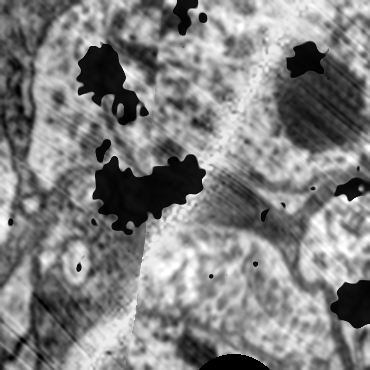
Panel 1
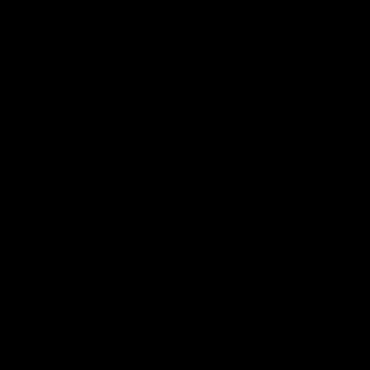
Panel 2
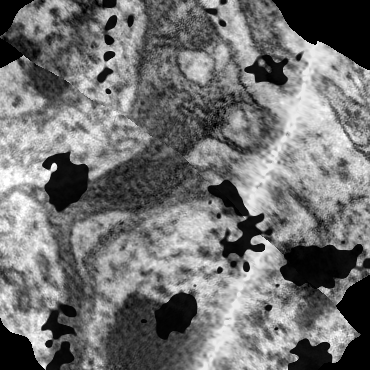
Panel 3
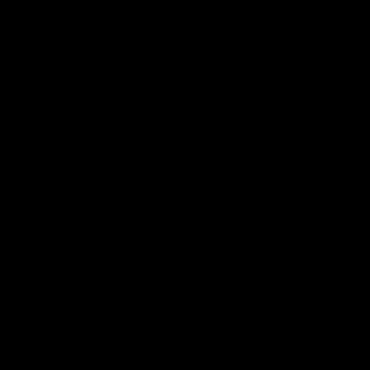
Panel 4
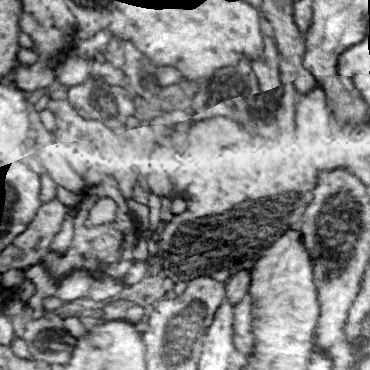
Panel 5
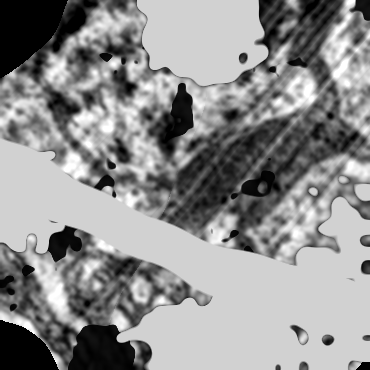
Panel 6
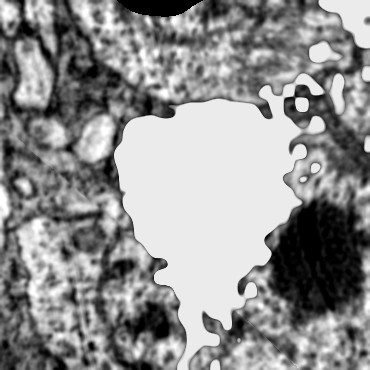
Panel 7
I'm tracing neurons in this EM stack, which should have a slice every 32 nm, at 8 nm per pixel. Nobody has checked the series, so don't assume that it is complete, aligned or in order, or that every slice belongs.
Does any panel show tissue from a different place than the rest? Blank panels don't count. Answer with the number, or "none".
5

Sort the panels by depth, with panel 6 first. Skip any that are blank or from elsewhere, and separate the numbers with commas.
6, 3, 1, 7

